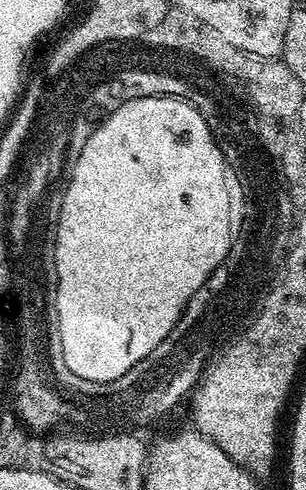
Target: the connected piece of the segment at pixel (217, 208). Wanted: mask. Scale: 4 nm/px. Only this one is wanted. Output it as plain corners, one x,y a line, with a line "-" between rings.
176,96
134,98
118,106
118,110
114,110
101,120
100,125
90,134
86,146
82,146
82,154
78,154
78,162
68,180
68,189
62,202
56,236
58,330
60,344
63,347
63,359
74,374
93,382
116,380
142,362
171,334
192,295
206,282
215,268
227,259
228,251
233,246
233,221
232,217
227,215
227,209
230,208
226,201
230,195
228,180
230,182
229,169
211,129
204,120
203,111
185,99

